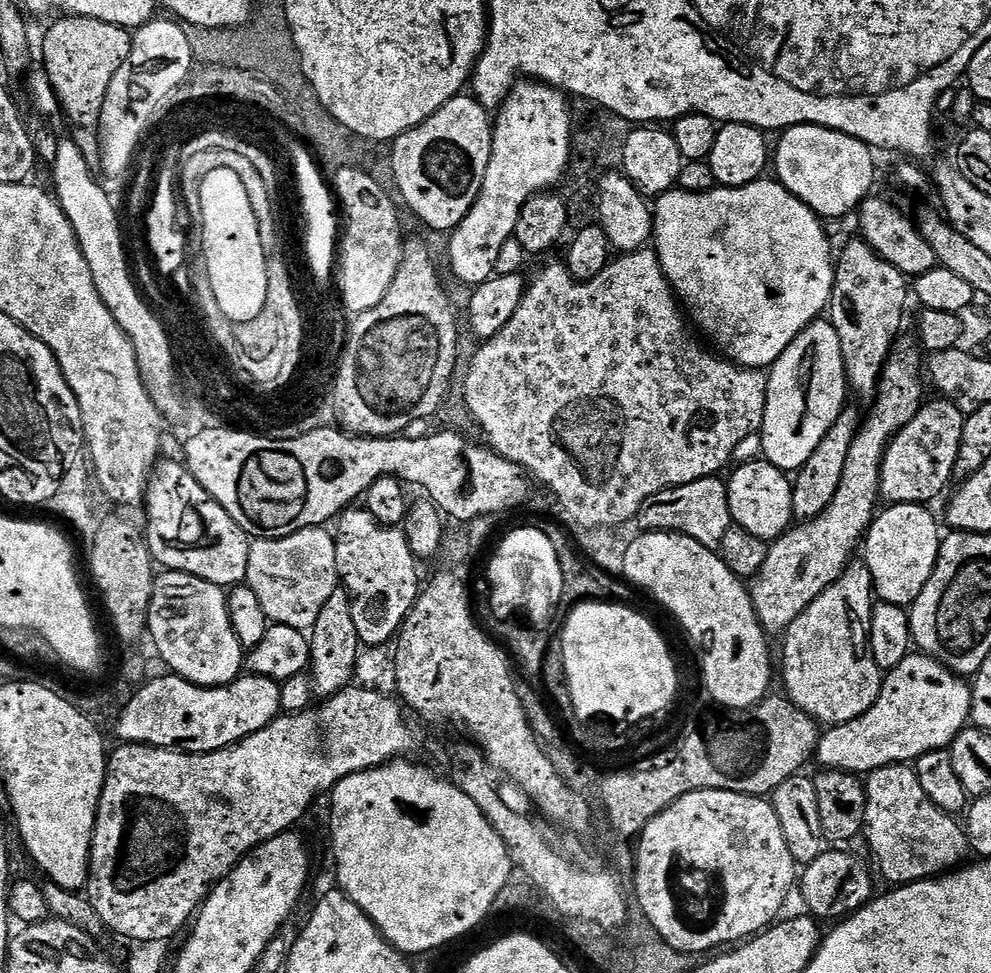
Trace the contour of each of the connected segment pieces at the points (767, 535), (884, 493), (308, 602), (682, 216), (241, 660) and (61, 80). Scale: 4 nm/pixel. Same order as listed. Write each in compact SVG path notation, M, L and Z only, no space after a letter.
M763 458L752 460L749 464L744 464L732 477L727 477L728 485L728 505L732 511L732 518L737 528L744 528L750 534L766 541L777 540L783 536L789 528L793 527L794 517L792 514L792 480L783 472L781 468L775 468Z
M929 399L919 414L897 434L882 458L880 494L889 505L927 505L947 484L953 483L954 462L958 462L958 446L962 446L962 426L966 414L949 400Z
M327 527L303 528L286 538L253 539L250 543L246 587L254 590L272 624L311 630L322 606L326 606L326 598L340 583L336 537Z
M761 178L741 188L717 186L711 192L673 190L665 192L654 204L654 251L666 274L668 285L676 293L683 311L690 317L693 325L696 323L716 343L715 351L721 357L731 360L733 364L739 364L742 368L768 370L775 364L782 350L786 350L786 346L790 346L790 342L794 342L794 338L798 338L798 334L806 330L806 326L821 319L822 313L829 307L832 287L835 284L836 266L834 250L832 252L832 244L828 241L823 226L825 227L821 217L812 212L810 206L806 206L797 196L787 192L783 184L772 178Z
M164 570L153 579L147 635L150 640L152 636L155 655L164 659L175 675L201 688L231 684L246 664L246 649L238 642L234 626L230 626L225 589L185 572Z
M65 15L44 36L42 70L50 78L60 100L60 112L68 115L77 129L95 129L100 122L106 90L114 82L114 74L128 61L133 33L110 22L85 16Z

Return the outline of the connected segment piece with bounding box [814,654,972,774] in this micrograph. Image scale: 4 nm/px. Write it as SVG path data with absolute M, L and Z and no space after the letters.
M910 654L897 668L891 669L883 677L880 693L874 702L874 706L870 710L866 710L864 716L859 716L853 720L848 720L844 724L831 725L827 730L821 731L820 740L816 744L814 753L815 763L820 763L821 769L832 769L834 771L850 772L855 774L863 774L862 772L879 773L882 768L889 768L892 764L908 764L920 759L922 754L927 752L938 752L947 749L951 745L953 738L960 733L961 730L969 723L972 714L972 689L967 679L961 678L956 673L950 671L946 666L942 666L933 656L925 656L923 654Z

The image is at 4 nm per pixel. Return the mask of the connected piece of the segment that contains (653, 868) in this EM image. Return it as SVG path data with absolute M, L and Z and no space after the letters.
M698 790L678 798L666 810L662 810L646 827L641 830L638 837L640 845L634 848L636 856L636 872L634 889L636 900L644 911L643 919L652 923L651 931L660 936L670 946L680 952L697 954L719 949L721 946L732 946L745 938L751 938L764 931L781 915L780 907L788 896L788 891L793 891L798 880L798 865L790 854L790 846L786 846L786 834L782 834L782 822L778 822L778 814L774 810L771 799L763 796L749 796L747 792L731 792L730 790Z

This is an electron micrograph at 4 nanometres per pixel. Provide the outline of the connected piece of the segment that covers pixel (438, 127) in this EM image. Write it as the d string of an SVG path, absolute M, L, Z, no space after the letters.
M471 94L456 96L416 128L403 132L391 145L396 190L405 199L407 211L412 211L422 223L436 232L451 233L466 218L482 190L486 166L490 166L492 153L492 126L494 120L489 109L484 108Z

